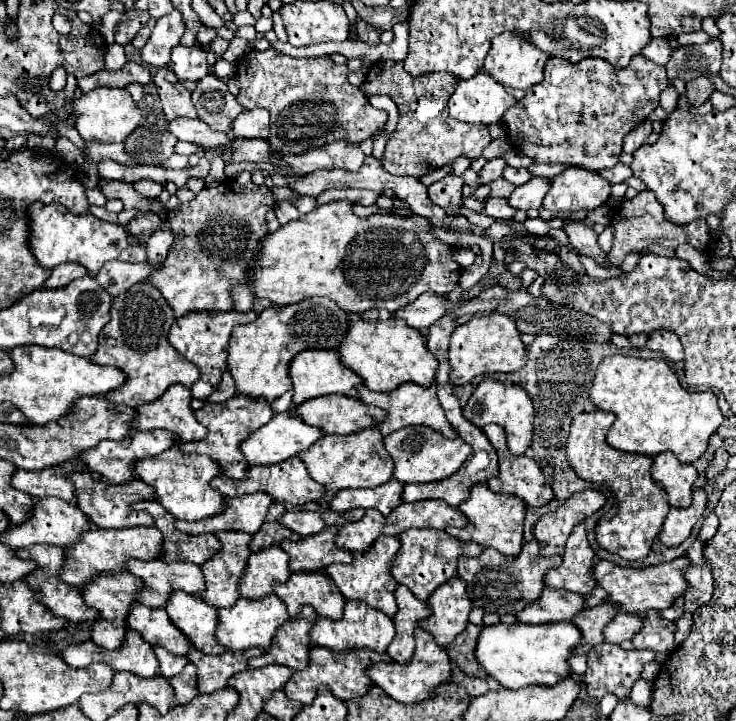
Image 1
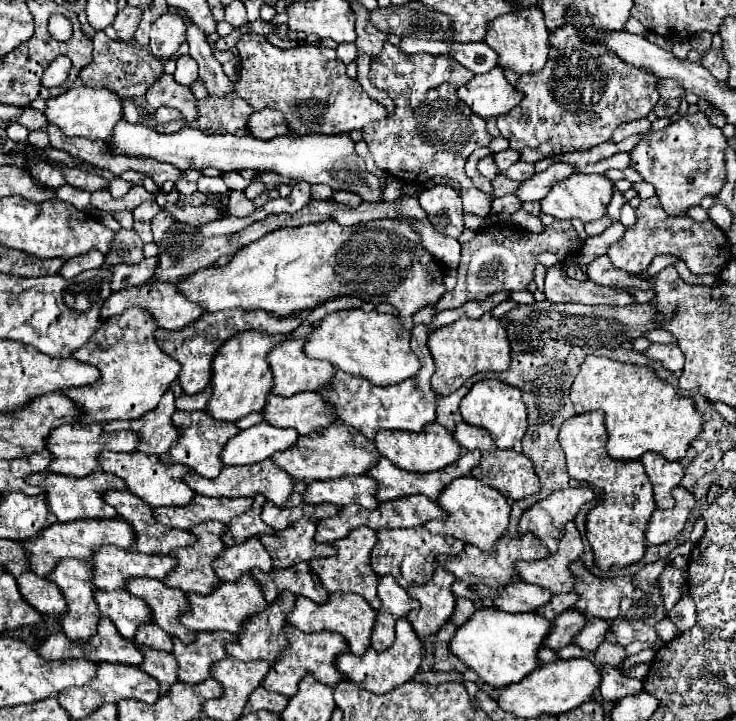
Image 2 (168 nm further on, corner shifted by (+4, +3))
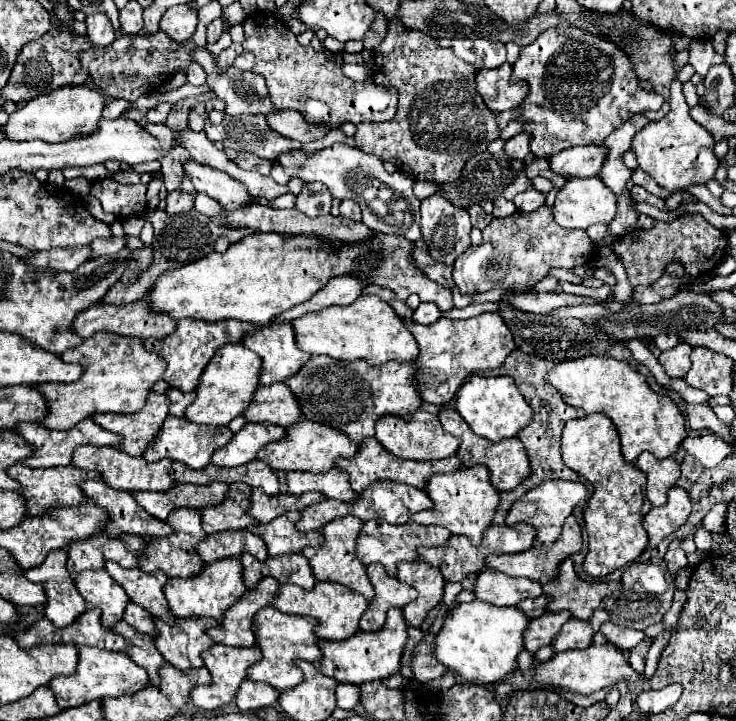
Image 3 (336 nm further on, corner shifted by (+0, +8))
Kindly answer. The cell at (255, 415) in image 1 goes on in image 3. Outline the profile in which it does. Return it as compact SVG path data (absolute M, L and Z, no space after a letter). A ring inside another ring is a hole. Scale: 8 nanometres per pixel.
M165 418L159 434L149 442L147 450L143 452L143 458L147 462L157 462L163 458L171 458L177 462L187 464L193 470L203 470L203 466L207 466L211 462L211 454L217 448L223 448L229 440L231 440L233 432L227 426L219 426L219 428L211 428L211 426L195 426L193 422L187 422L185 418Z

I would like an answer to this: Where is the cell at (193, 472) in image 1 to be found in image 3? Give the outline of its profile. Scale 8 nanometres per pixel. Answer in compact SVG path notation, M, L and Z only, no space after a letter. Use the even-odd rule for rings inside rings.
M77 446L75 452L73 452L73 458L71 458L71 466L79 468L79 470L95 470L101 474L103 482L113 486L113 488L119 488L119 490L127 490L127 492L133 492L133 490L169 490L171 486L175 486L175 480L169 476L169 466L171 466L171 460L163 458L159 462L145 462L141 456L139 458L131 458L129 454L123 454L123 450L115 450L115 448L103 448L103 446Z

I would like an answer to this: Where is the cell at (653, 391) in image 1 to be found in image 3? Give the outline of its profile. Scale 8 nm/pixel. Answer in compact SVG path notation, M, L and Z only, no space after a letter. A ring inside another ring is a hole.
M609 356L565 360L545 374L545 382L555 386L569 406L581 408L585 414L605 412L619 432L621 452L627 462L635 462L643 450L651 452L655 458L669 458L687 436L685 418L675 402L669 396L655 394L645 376L627 362L619 362Z

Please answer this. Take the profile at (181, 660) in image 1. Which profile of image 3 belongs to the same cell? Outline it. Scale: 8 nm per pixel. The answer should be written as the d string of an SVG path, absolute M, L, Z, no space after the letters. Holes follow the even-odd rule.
M127 602L125 606L125 612L123 612L123 620L133 626L135 630L143 632L143 634L149 634L149 636L155 636L155 626L153 626L153 618L147 610L143 610L141 606L137 606L135 602Z

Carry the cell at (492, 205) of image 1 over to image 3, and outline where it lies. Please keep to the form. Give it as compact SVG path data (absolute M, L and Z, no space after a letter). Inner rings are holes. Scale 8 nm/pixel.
M531 186L531 188L527 188L525 192L517 194L517 196L513 198L513 204L515 204L517 210L521 210L521 212L533 212L533 210L537 210L539 206L543 206L545 200L547 200L547 194L537 192L537 190Z

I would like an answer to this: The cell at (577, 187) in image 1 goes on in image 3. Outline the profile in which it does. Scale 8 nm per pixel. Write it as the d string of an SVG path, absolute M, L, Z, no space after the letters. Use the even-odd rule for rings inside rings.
M599 176L591 178L571 178L567 186L563 186L557 192L555 204L553 204L553 214L555 222L563 228L589 228L591 224L611 224L615 218L615 208L617 208L617 198L611 188L607 188Z

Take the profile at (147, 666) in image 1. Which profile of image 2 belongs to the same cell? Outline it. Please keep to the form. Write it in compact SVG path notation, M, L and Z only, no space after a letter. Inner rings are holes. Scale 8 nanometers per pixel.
M103 617L99 623L99 635L81 645L89 655L89 661L95 663L125 663L135 667L143 663L143 653L139 647L135 647L133 641L123 639L107 617Z

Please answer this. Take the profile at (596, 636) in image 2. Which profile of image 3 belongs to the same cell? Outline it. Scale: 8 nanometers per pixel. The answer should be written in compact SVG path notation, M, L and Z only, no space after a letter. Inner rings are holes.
M571 618L555 636L551 648L557 654L571 648L583 648L583 644L591 644L591 642L593 642L593 630L589 622L575 622L575 618Z

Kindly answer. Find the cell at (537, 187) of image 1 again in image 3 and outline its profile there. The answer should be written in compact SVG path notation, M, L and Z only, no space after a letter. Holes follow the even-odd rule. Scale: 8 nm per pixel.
M573 146L555 154L551 162L551 170L563 176L599 176L603 162L607 158L607 148L601 146Z

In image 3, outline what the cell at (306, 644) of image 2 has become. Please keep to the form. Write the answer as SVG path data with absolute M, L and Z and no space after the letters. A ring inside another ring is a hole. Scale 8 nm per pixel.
M263 606L253 618L255 640L257 640L257 646L261 650L263 658L247 668L247 678L265 682L279 692L297 686L303 680L303 672L295 666L293 660L319 662L319 646L317 646L319 640L315 638L315 634L311 634L311 626L315 626L313 618L283 614L283 612L275 610L273 606Z

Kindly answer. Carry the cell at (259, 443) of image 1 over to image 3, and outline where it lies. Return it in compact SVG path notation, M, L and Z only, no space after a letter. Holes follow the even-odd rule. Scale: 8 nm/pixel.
M263 422L263 424L245 424L233 438L229 440L227 446L219 448L211 456L211 464L215 466L243 466L251 462L259 448L263 448L267 442L273 442L277 438L285 438L285 428Z

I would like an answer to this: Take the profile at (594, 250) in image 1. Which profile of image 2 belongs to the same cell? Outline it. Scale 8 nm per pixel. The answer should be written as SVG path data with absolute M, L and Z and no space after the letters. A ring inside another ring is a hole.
M599 255L593 263L587 265L587 275L591 281L597 285L607 285L607 287L639 287L639 289L649 289L647 279L637 279L633 275L627 275L625 271L619 271L613 267L611 259L607 255Z

